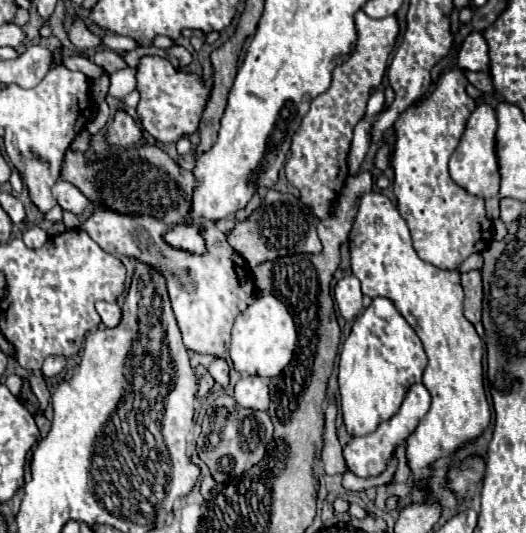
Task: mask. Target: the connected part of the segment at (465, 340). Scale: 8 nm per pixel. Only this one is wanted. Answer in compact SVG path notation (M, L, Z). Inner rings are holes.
M378 190L364 194L364 206L360 206L350 230L350 256L352 274L362 282L362 292L370 298L384 296L392 300L422 340L428 356L422 384L432 394L432 406L406 440L412 478L424 480L430 474L428 464L432 460L454 454L470 438L482 434L490 422L482 372L484 344L474 326L462 314L464 294L460 274L442 272L418 258L406 220L390 198Z

